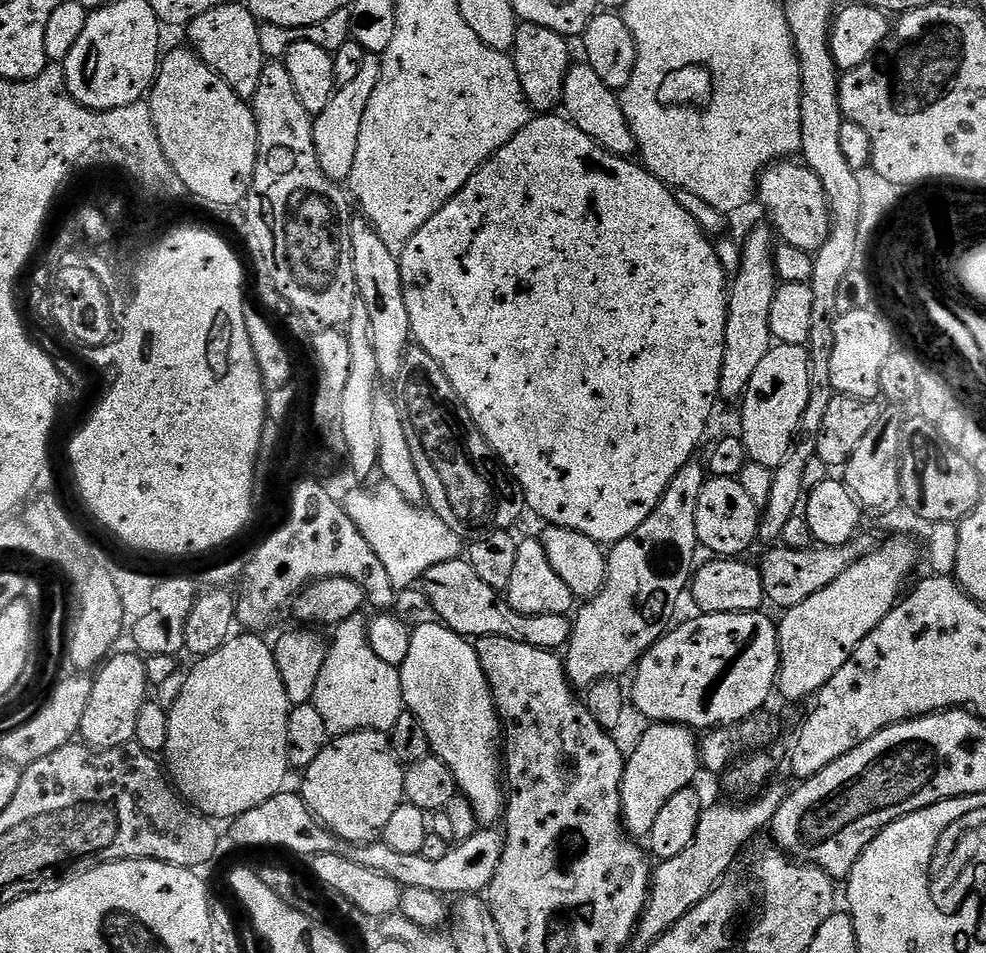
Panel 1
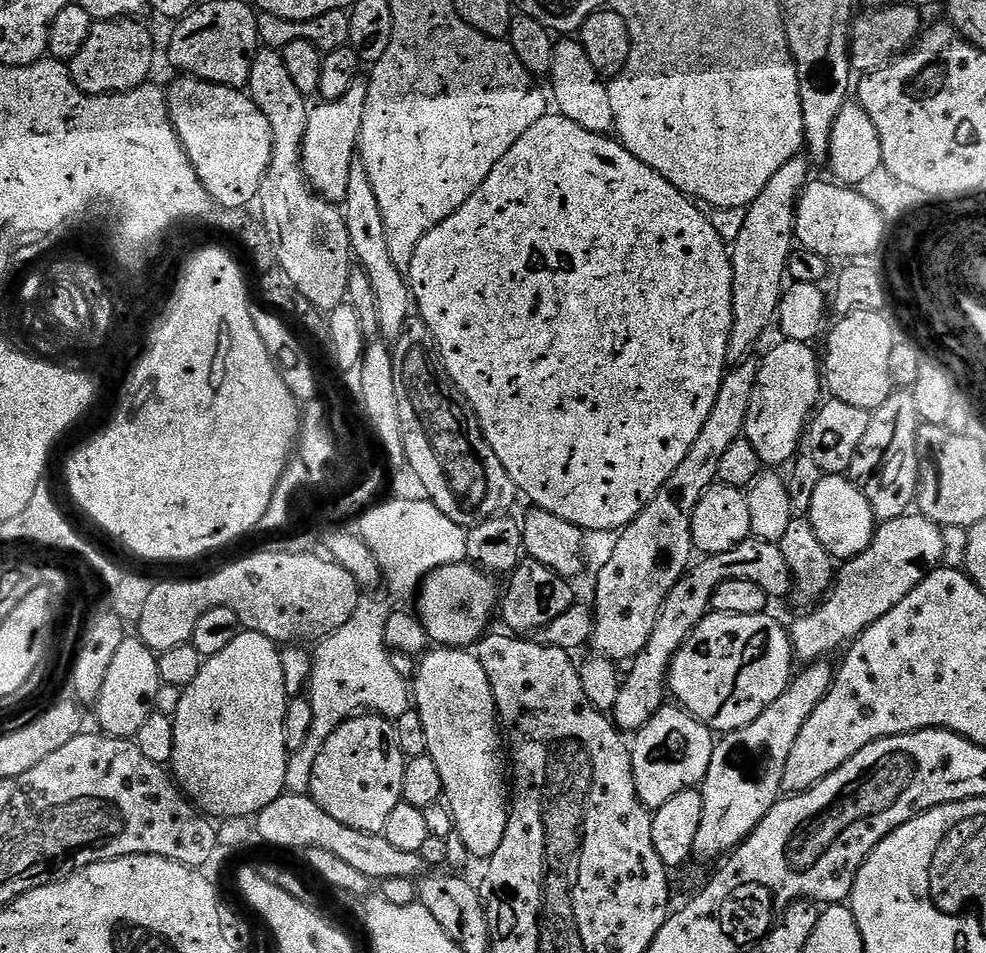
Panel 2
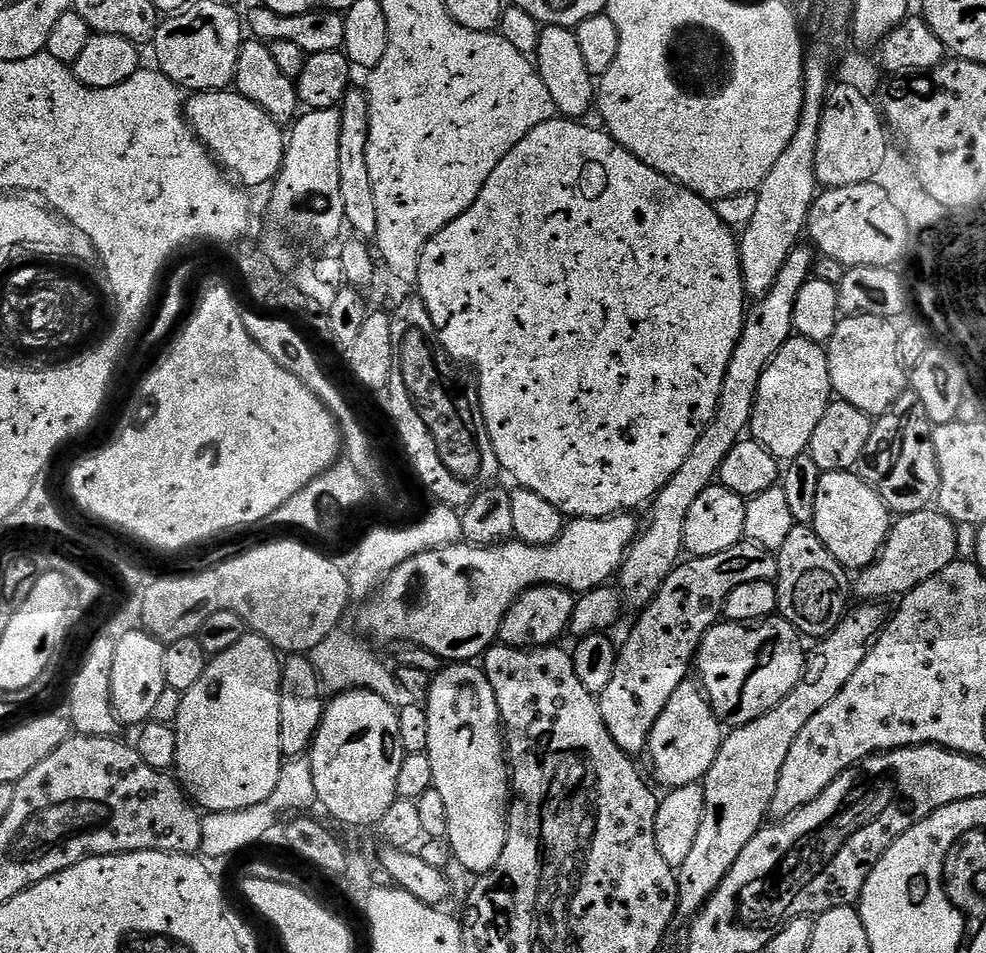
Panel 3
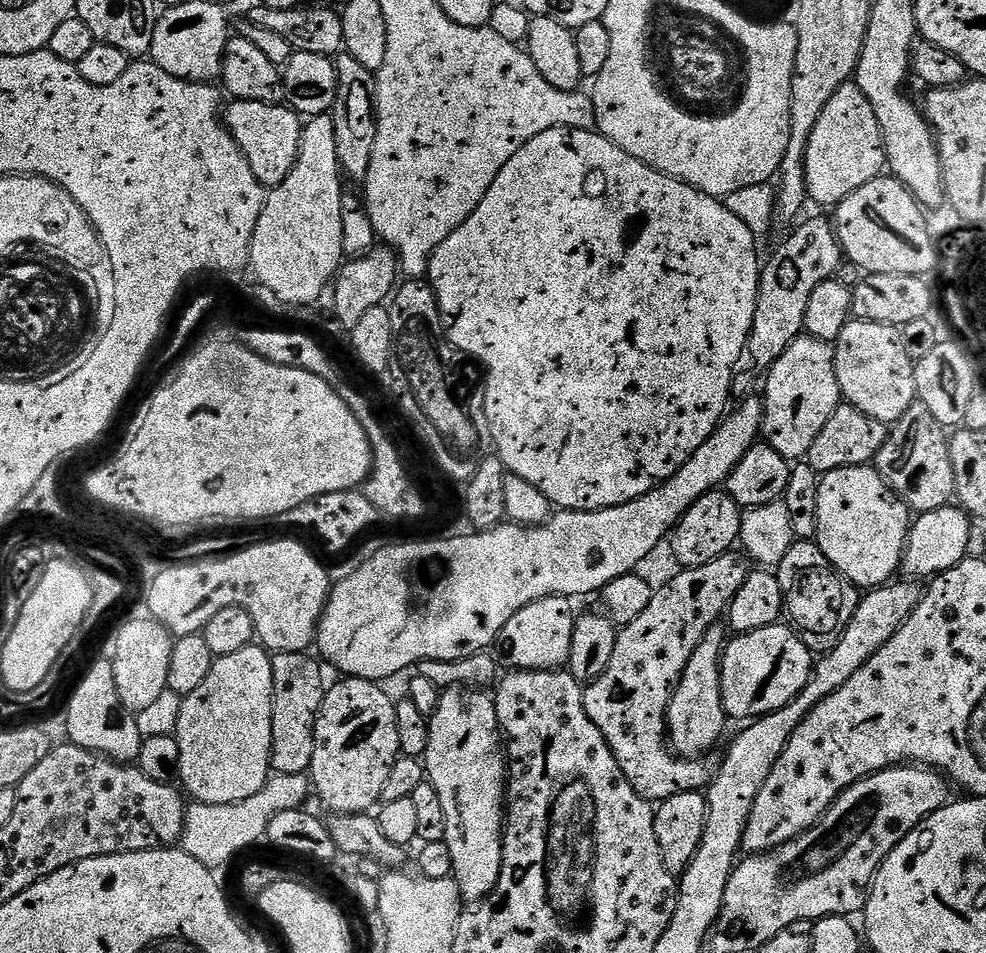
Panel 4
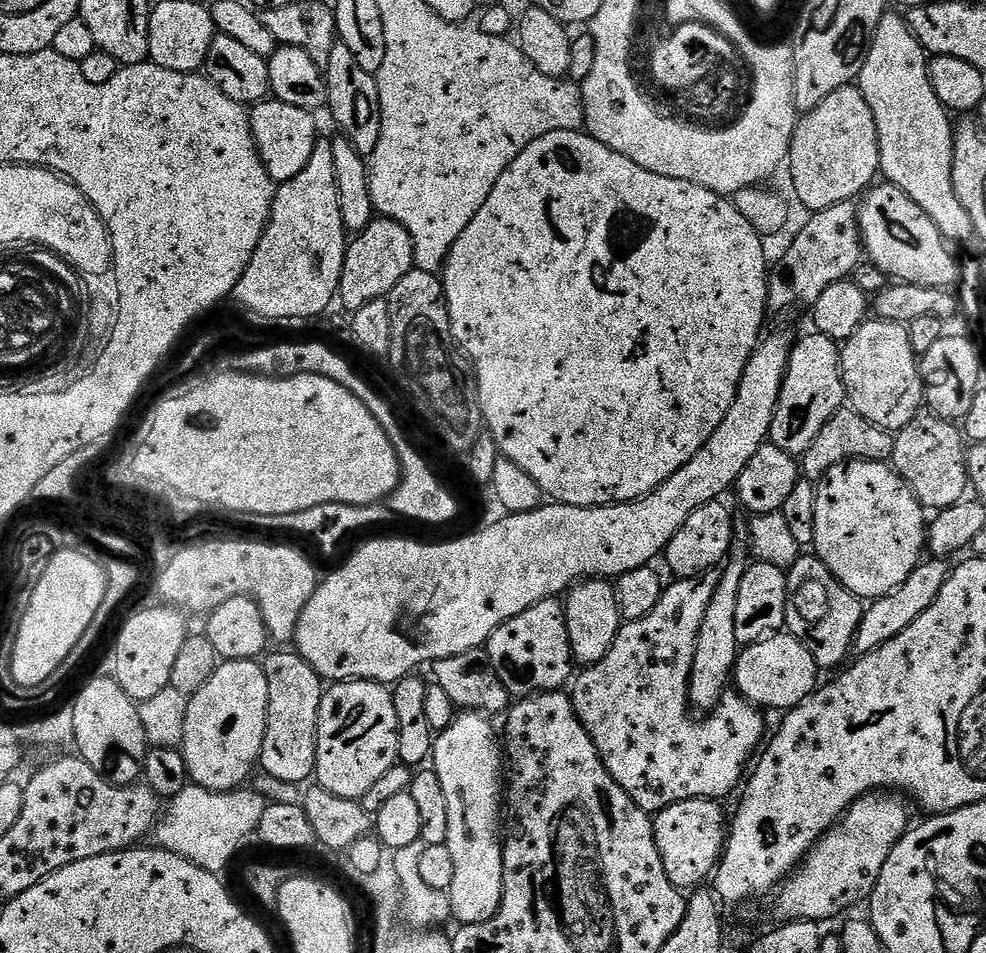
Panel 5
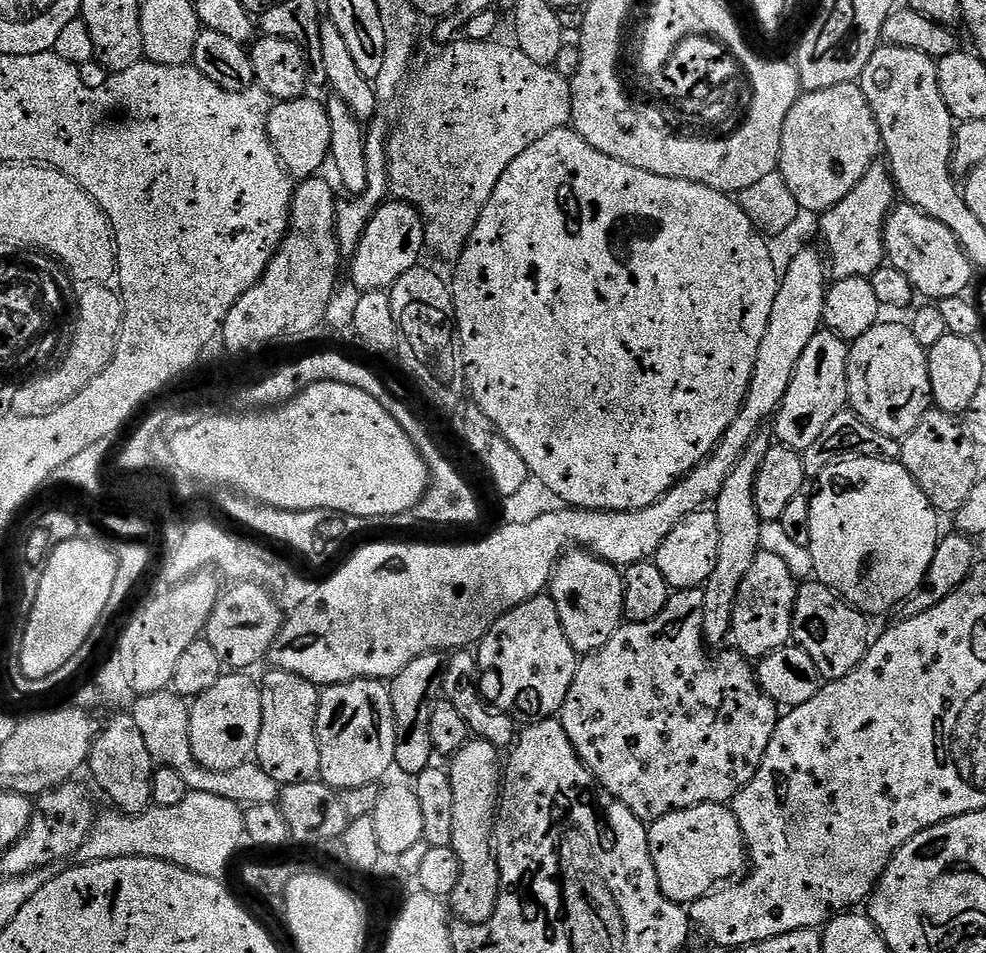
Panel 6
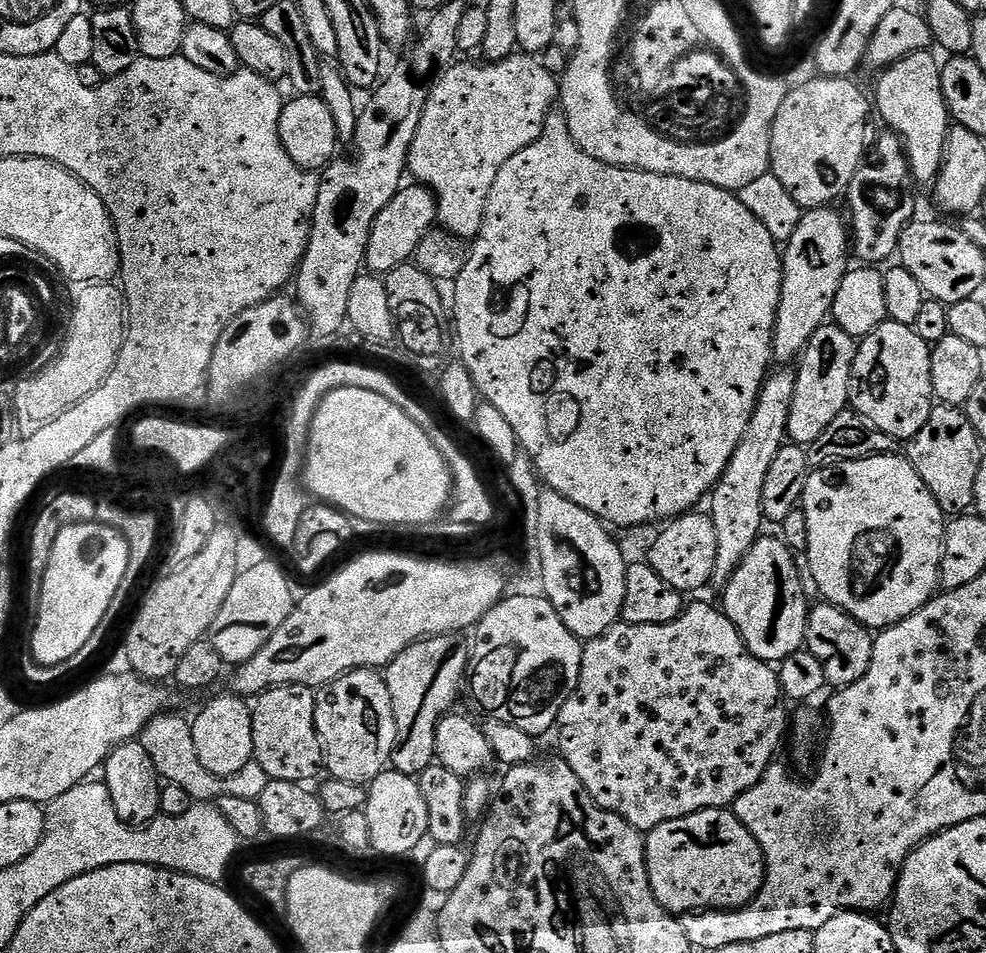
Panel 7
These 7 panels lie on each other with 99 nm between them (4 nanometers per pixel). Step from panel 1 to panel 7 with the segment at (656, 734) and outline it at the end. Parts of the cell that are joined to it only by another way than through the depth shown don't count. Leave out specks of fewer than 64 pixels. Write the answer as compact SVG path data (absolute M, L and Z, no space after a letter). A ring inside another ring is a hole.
M780 366L769 371L768 378L758 394L750 426L746 426L746 434L742 434L722 478L710 493L710 515L714 530L718 530L718 562L714 562L711 582L713 589L722 590L728 585L728 579L734 574L734 570L738 570L742 558L746 558L754 542L762 535L760 527L765 527L766 524L762 510L762 486L766 483L766 474L770 471L770 465L774 463L778 450L786 443L790 406L794 406L795 385L795 367Z

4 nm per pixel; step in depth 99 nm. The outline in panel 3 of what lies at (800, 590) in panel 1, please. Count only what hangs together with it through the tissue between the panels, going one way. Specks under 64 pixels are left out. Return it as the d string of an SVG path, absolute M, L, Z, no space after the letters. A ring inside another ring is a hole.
M743 539L722 554L685 559L668 575L655 598L637 615L640 617L637 618L628 641L619 645L614 678L610 678L610 686L606 686L606 690L602 690L598 697L602 722L610 738L614 738L614 742L623 752L637 754L636 752L643 753L647 749L650 730L654 722L658 722L658 714L662 714L670 694L678 690L681 682L689 679L702 638L721 619L724 599L734 590L738 590L742 582L775 581L778 574L776 557L775 551L763 548L752 540Z

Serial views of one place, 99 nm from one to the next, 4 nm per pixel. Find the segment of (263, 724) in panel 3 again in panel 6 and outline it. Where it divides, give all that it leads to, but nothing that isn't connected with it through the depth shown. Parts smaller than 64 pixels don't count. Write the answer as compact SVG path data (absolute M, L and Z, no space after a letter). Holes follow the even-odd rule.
M240 670L222 674L191 701L188 737L194 758L212 772L239 768L255 753L258 730L262 730L262 698L259 683Z

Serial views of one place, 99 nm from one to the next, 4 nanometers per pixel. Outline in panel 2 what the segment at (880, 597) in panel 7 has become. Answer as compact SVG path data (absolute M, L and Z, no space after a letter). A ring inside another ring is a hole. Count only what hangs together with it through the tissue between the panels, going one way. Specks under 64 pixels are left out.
M823 475L814 491L806 519L814 526L814 534L818 534L818 542L826 546L826 550L840 562L847 562L862 554L866 546L874 538L878 521L866 494L857 488L847 475Z

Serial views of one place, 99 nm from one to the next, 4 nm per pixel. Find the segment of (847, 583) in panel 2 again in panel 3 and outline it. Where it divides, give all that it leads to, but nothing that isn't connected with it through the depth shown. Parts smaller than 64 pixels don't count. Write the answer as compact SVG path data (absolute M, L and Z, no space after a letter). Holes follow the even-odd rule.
M925 510L923 512L915 512L909 516L899 517L893 523L889 533L888 540L884 543L884 549L880 555L876 557L869 568L863 569L859 573L860 576L855 577L854 592L860 595L859 599L864 602L884 602L887 596L903 597L904 593L914 590L926 578L930 578L934 574L938 574L938 570L942 570L953 560L957 559L956 551L956 527L950 518L946 518L939 510Z

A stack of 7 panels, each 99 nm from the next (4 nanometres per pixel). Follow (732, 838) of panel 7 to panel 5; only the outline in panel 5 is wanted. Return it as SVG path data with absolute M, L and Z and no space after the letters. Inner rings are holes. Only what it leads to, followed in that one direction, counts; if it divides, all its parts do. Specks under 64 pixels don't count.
M683 800L655 813L652 829L658 846L658 854L662 858L662 866L666 866L666 878L670 878L670 882L674 882L676 888L699 889L703 885L700 883L707 876L709 879L715 873L726 843L726 816L724 820L724 812L720 807L721 805L714 800Z

